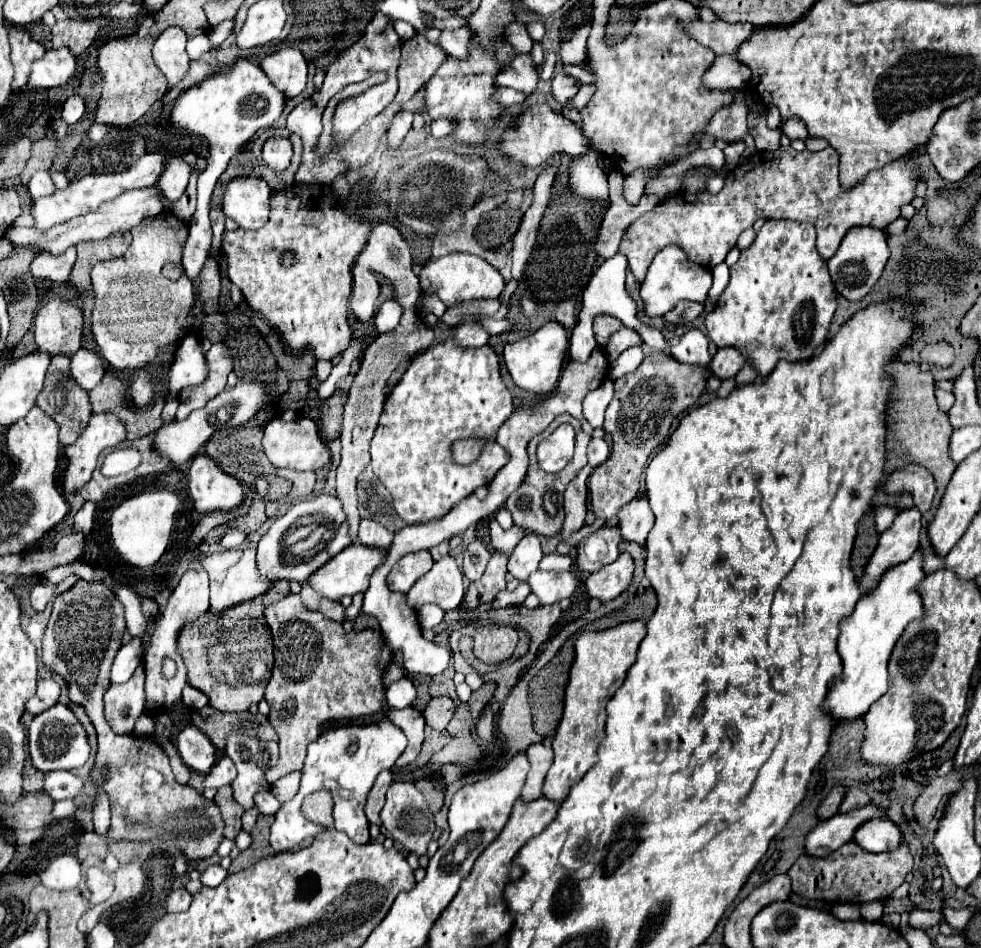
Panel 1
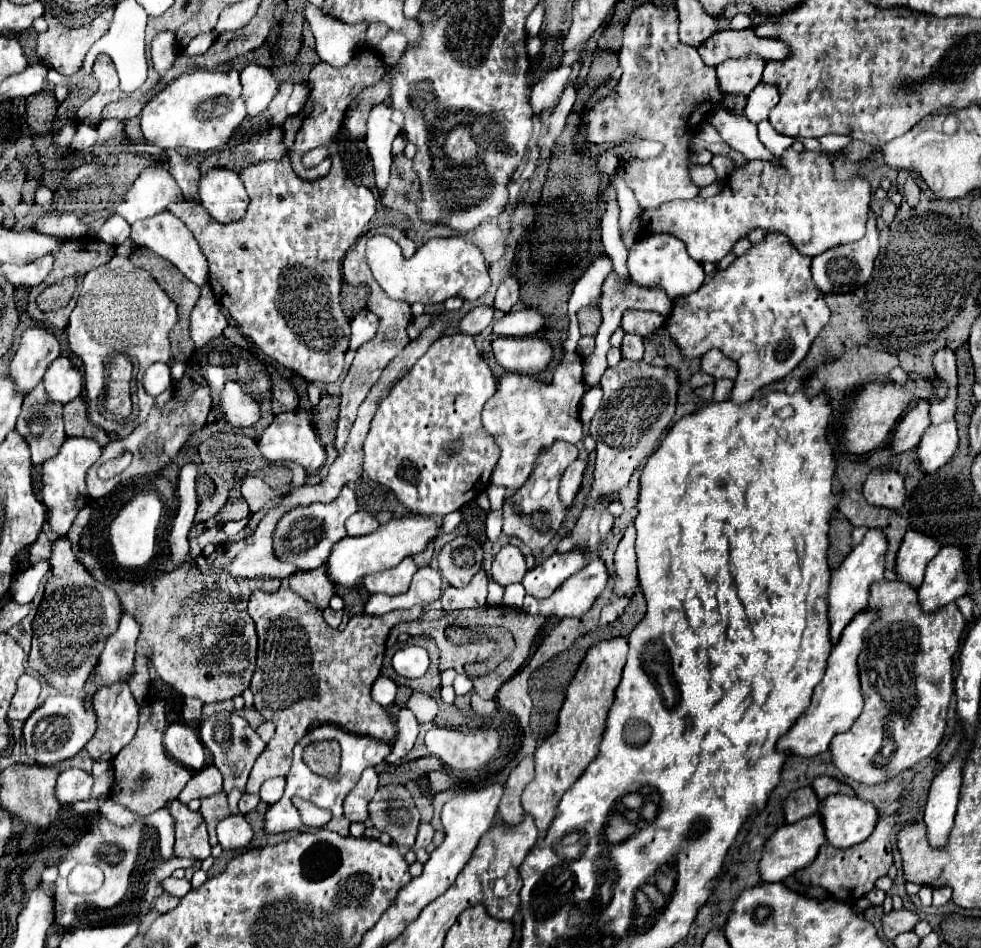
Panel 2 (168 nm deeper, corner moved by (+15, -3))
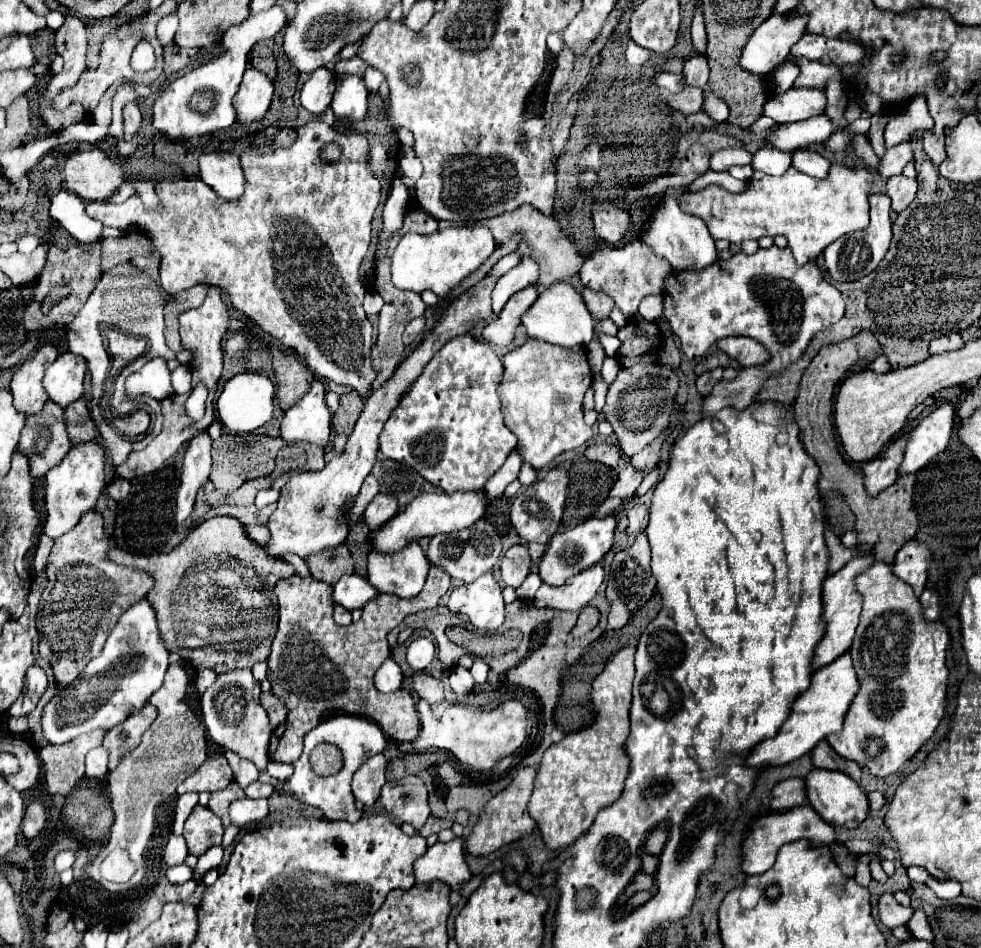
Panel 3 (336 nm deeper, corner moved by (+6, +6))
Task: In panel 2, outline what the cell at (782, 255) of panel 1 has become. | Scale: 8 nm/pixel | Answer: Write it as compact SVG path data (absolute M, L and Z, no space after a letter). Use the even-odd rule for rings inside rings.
M766 230L762 242L752 244L752 248L738 256L726 270L718 270L694 294L676 300L672 316L666 320L666 330L678 342L684 358L696 358L718 348L724 356L734 360L738 364L738 376L734 380L732 400L738 404L748 402L760 388L788 376L802 362L814 338L830 318L824 294L816 290L816 284L812 282L810 262L812 258L800 254L784 234Z

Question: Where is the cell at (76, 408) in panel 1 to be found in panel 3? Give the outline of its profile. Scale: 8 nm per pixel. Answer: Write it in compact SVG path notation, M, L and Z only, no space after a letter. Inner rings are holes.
M51 401L45 409L25 421L17 451L29 459L33 479L41 479L61 463L71 449L71 441L65 433L65 421L61 421L63 409Z

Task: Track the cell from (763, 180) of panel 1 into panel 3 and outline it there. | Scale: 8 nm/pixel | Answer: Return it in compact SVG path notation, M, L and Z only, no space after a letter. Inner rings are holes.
M831 165L829 179L809 177L795 167L789 167L781 177L755 171L743 193L729 193L717 185L709 185L697 193L681 195L679 205L687 213L701 217L713 239L743 243L765 235L783 235L789 241L797 265L805 265L815 261L823 249L841 235L869 225L867 197L871 179L867 169L847 169L841 165Z

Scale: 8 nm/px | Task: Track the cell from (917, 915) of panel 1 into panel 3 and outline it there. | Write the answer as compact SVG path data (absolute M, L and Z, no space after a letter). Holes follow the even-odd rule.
M883 893L879 897L879 919L885 927L893 929L897 925L907 925L911 915L913 915L913 909L899 905L891 893Z

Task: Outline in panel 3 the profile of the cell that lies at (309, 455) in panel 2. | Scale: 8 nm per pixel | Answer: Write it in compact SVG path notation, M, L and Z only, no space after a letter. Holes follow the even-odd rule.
M315 379L301 401L285 411L281 421L281 437L289 443L311 441L327 445L331 433L331 411L325 405L325 385Z

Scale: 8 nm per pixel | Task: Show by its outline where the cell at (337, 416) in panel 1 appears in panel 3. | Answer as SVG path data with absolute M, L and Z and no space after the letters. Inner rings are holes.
M347 393L341 397L341 405L337 409L337 413L333 415L333 427L337 435L347 435L353 431L361 411L365 407L365 397L361 397L359 393Z

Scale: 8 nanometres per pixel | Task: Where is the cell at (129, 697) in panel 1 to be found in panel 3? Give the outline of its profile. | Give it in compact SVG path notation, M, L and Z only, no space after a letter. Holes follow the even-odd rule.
M145 705L145 709L131 713L127 721L123 721L121 725L115 725L107 733L103 745L109 749L109 769L115 769L121 757L139 745L141 735L155 721L155 717L157 717L157 709L153 705Z

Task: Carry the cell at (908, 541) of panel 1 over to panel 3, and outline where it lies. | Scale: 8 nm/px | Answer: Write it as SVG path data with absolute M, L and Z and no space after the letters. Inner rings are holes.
M857 553L853 557L853 561L849 565L845 565L845 569L829 575L823 581L823 593L821 593L821 601L823 601L823 621L825 621L825 637L819 641L819 645L815 647L815 655L813 655L813 671L829 665L831 661L835 661L837 657L841 657L843 653L847 653L847 649L853 643L853 635L859 623L859 613L861 613L861 595L853 589L853 577L861 571L865 571L871 563L873 563L873 555L871 553Z

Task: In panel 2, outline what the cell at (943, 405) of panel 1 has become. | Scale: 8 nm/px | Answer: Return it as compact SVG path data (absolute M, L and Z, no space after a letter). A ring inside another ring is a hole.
M918 400L916 406L904 416L904 420L894 430L894 450L904 452L908 448L914 448L924 430L932 424L930 422L930 404L932 400Z

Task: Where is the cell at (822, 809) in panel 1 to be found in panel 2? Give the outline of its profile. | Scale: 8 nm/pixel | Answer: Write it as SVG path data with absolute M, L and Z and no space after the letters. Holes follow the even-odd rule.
M798 788L784 802L786 820L792 824L792 822L798 822L802 818L808 818L808 816L818 812L818 806L820 806L820 800L816 798L812 788Z

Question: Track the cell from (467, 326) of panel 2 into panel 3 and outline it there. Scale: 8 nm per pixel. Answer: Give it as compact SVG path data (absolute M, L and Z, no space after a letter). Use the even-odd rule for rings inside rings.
M523 257L511 271L507 271L493 289L493 313L507 303L507 299L519 289L537 285L539 281L539 265L531 257Z

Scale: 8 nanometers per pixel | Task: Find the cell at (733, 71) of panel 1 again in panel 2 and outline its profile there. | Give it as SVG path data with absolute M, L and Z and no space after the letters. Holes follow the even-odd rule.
M736 58L736 60L726 60L716 66L716 76L720 82L720 90L728 94L744 94L748 96L762 78L764 70L762 58Z

